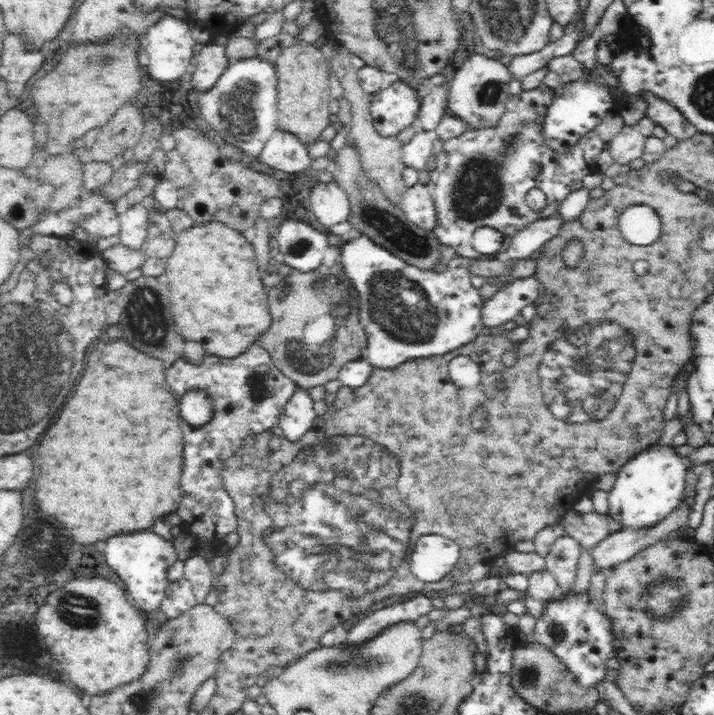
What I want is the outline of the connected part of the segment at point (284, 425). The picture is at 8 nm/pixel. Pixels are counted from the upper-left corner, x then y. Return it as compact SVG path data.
M299 388L279 414L276 430L281 431L289 441L300 440L313 427L317 416L313 403L308 392Z

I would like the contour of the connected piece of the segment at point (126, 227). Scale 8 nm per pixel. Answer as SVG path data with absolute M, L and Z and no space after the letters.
M131 202L131 207L118 215L121 224L119 230L120 242L134 249L139 248L139 244L144 242L147 235L147 214L150 211L151 208L145 206L143 202Z

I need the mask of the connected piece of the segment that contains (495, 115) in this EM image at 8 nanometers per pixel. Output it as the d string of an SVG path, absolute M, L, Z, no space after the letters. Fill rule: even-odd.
M470 56L455 70L449 82L443 96L446 115L461 120L469 129L492 129L498 124L510 97L508 85L511 76L497 57Z

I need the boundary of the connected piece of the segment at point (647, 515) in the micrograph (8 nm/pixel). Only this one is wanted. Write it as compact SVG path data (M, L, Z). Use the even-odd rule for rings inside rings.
M657 444L648 445L626 460L618 472L616 483L608 496L610 509L608 516L618 520L623 527L641 527L657 520L662 520L672 512L685 494L690 465L687 459L680 455L678 445Z

